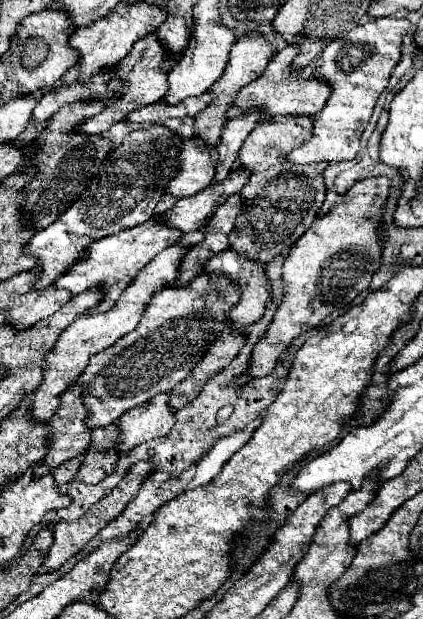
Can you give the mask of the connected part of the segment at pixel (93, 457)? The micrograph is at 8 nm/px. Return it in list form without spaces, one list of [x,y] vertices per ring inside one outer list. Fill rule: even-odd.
[[[105,426],[105,428],[93,428],[91,430],[91,444],[89,450],[83,454],[83,464],[77,470],[77,478],[87,484],[101,482],[113,468],[119,458],[115,444],[117,444],[117,426]]]

